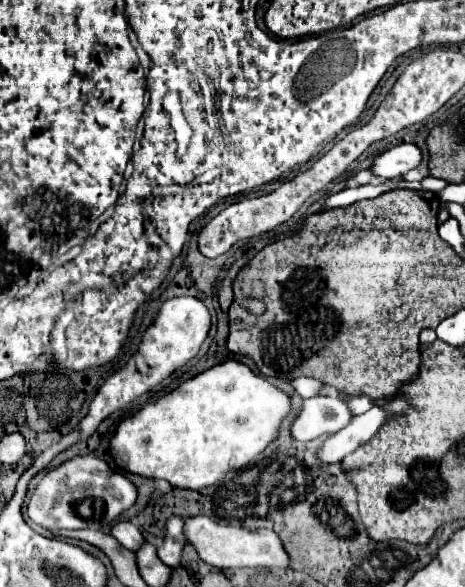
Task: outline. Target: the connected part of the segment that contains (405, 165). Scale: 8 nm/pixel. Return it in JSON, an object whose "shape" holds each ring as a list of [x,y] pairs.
{"shape":[[[398,144],[374,160],[372,172],[376,176],[398,180],[402,178],[402,174],[410,172],[412,168],[418,168],[422,158],[424,154],[416,144]]]}

